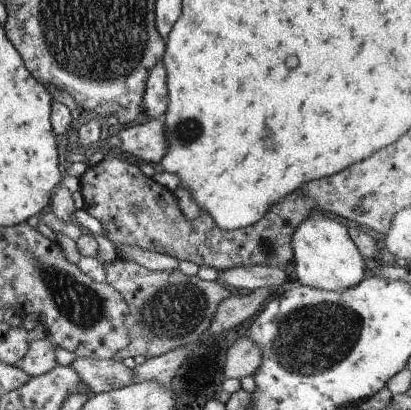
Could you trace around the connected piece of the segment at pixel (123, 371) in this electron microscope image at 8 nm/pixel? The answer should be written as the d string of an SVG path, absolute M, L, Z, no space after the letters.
M75 357L69 367L88 385L93 394L128 386L133 380L132 369L113 359Z

